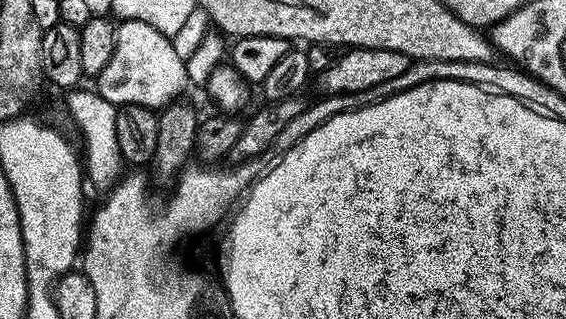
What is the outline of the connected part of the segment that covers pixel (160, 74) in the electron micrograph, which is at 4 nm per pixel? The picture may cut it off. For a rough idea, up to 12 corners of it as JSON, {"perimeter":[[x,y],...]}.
{"perimeter":[[145,18],[117,24],[95,77],[113,105],[161,110],[190,83],[186,61]]}

